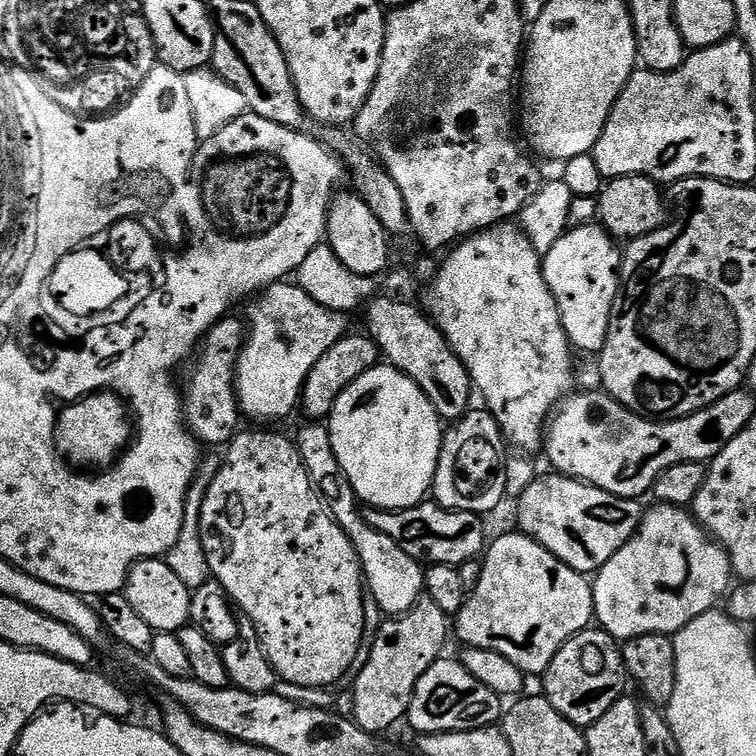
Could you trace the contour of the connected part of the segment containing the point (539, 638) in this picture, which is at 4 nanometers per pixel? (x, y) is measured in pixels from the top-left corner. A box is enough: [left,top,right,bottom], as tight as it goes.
[454,530,594,677]

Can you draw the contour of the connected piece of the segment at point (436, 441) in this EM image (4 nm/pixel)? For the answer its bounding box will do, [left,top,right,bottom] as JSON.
[326,366,442,512]

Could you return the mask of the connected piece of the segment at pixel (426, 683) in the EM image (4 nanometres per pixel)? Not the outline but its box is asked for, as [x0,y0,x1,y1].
[406,658,502,734]

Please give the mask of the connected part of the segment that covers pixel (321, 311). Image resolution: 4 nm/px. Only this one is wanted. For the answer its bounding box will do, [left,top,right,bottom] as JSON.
[236,282,346,420]

